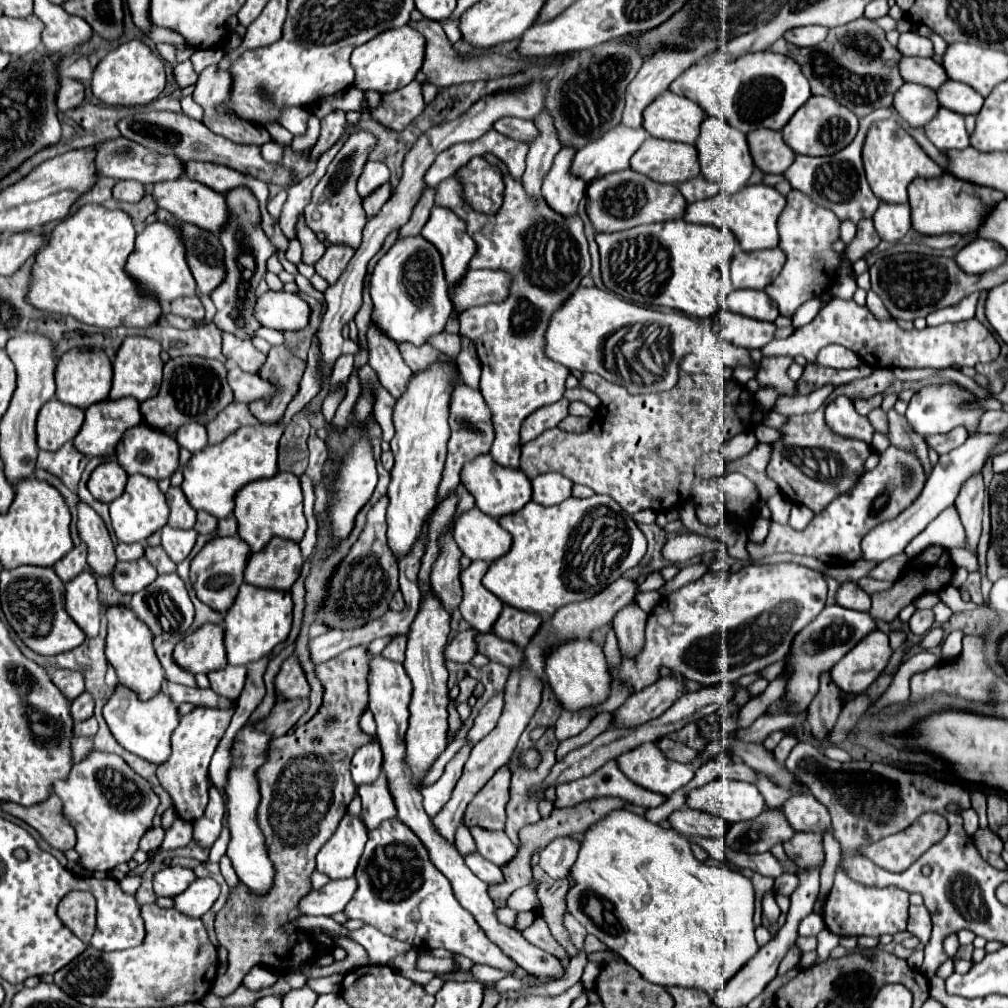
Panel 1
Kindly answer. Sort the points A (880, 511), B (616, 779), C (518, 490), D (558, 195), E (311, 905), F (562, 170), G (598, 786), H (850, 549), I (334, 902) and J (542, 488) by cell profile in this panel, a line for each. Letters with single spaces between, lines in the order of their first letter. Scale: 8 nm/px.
A H
B G
C
D F
E I
J

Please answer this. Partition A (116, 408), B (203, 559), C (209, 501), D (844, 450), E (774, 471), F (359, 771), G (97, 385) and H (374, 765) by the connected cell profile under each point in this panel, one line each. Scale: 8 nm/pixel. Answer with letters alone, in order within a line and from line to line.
A
B
C
D E
F H
G

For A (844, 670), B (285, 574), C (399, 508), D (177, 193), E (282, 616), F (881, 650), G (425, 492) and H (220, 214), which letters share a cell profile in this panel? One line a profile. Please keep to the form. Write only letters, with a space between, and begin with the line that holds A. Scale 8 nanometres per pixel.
A F
B
C G
D H
E

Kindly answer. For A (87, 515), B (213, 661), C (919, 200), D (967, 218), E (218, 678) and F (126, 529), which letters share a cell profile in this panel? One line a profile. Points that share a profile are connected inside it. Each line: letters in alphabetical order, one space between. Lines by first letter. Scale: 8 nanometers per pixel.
A
B
C D
E
F

